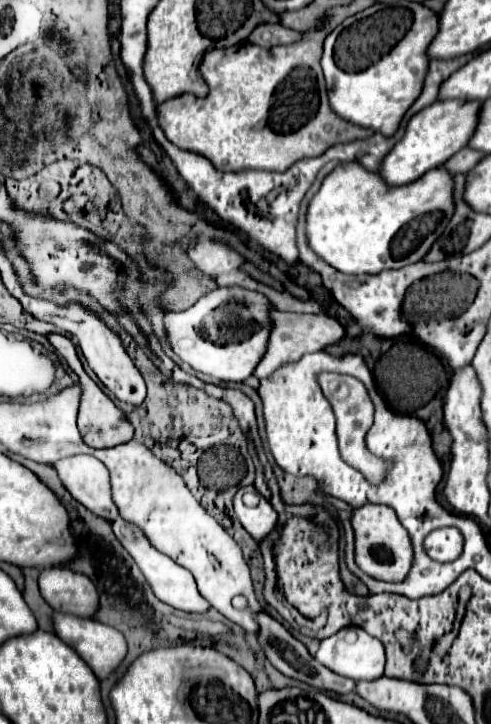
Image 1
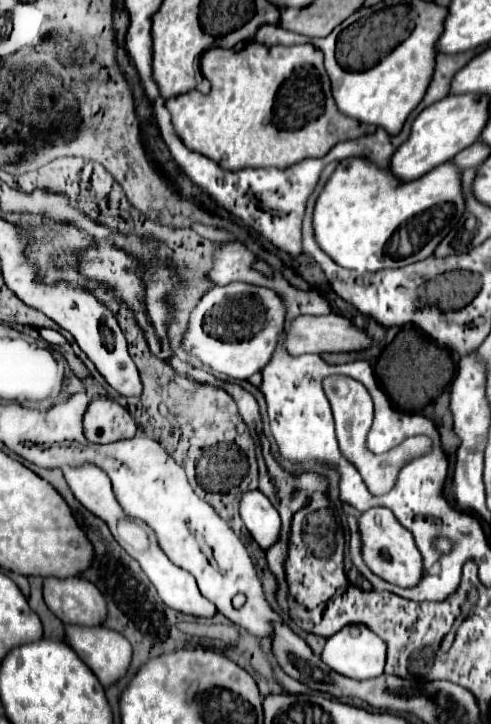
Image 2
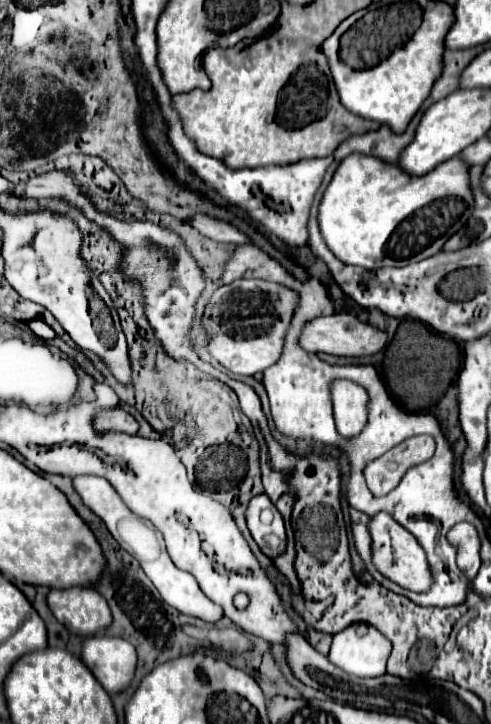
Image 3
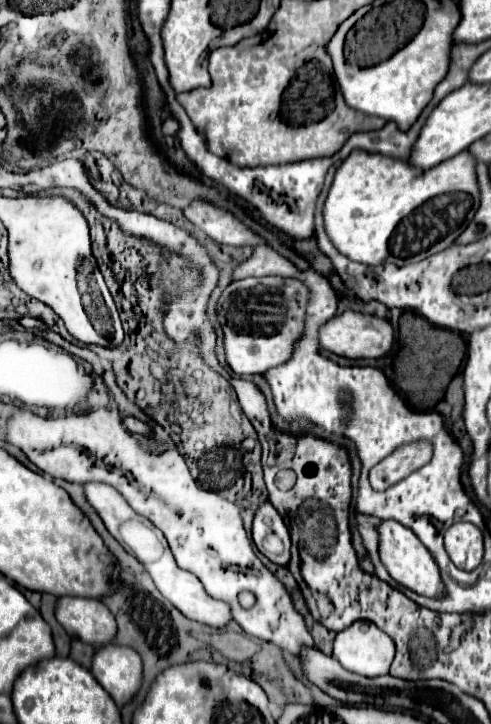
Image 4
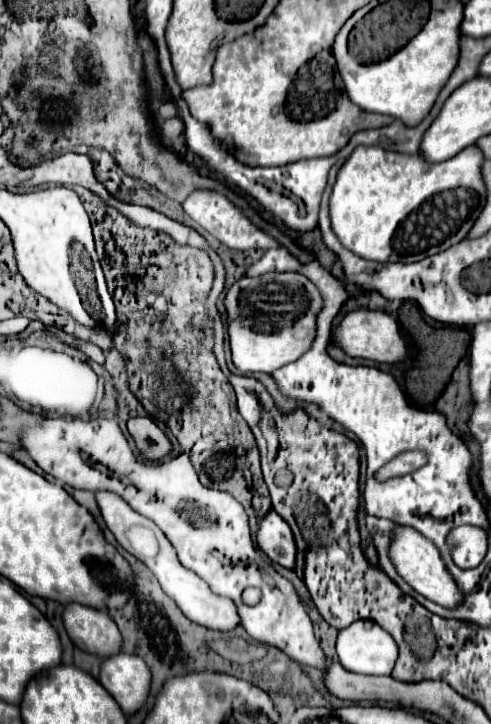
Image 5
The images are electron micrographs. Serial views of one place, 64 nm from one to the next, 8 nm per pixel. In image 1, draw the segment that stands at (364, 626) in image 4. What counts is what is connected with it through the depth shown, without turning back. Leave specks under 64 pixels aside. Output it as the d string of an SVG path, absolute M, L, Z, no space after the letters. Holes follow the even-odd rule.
M346 626L334 636L322 640L320 650L316 652L316 660L322 662L332 672L352 680L374 680L384 674L384 646L378 638L370 636L360 626Z

